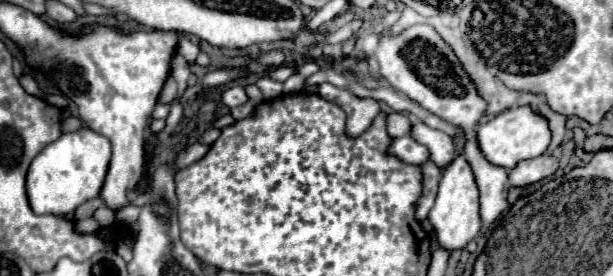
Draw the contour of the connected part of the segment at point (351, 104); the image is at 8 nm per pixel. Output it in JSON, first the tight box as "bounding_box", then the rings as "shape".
{"bounding_box":[319,82,381,138],"shape":[[[325,82],[323,86],[319,86],[319,96],[323,96],[323,100],[337,104],[345,114],[347,114],[347,122],[345,122],[345,132],[351,138],[361,136],[375,120],[375,116],[381,112],[379,104],[371,98],[357,98],[355,94],[335,88],[333,84]]]}

